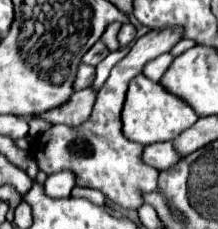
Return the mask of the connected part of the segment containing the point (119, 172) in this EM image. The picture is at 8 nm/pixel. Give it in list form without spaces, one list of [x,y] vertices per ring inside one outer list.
[[[178,25],[164,27],[164,29],[150,29],[146,35],[138,37],[132,45],[132,51],[110,71],[110,77],[98,91],[92,117],[86,123],[78,127],[54,125],[52,129],[48,129],[46,133],[34,139],[32,153],[38,161],[38,167],[46,171],[46,175],[58,173],[62,169],[70,169],[76,173],[76,185],[98,189],[110,201],[126,209],[138,209],[142,205],[142,193],[152,193],[158,189],[160,171],[142,163],[144,145],[124,137],[120,111],[132,77],[140,75],[148,61],[156,59],[162,53],[168,53],[180,39],[182,39],[182,27]]]

